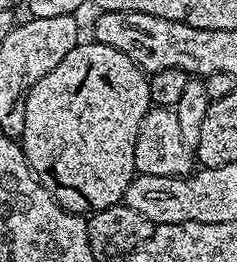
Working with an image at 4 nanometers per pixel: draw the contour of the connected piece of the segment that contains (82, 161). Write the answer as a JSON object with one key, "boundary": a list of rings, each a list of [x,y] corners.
{"boundary":[[[90,39],[80,43],[26,96],[24,131],[20,144],[30,169],[48,195],[70,213],[89,215],[99,213],[123,200],[129,184],[136,176],[136,135],[144,115],[152,107],[150,79],[140,66],[104,43]]]}

